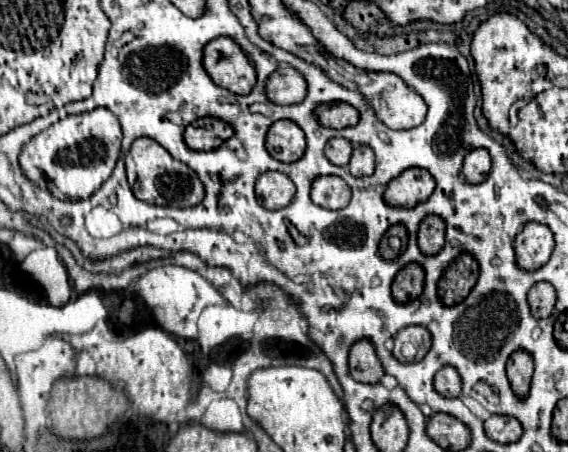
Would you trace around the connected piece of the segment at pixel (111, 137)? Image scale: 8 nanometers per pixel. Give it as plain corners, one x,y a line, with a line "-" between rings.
96,107
88,113
68,115
38,133
28,145
24,145
20,167
28,179
62,201
86,199
112,175
120,155
120,141
122,127
118,117
106,107

